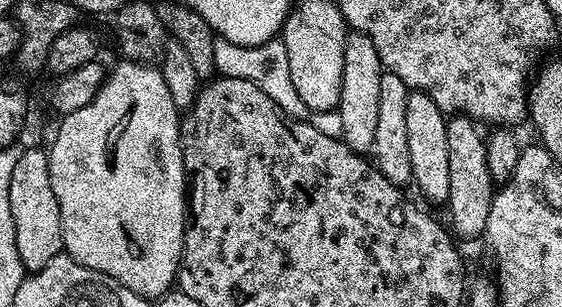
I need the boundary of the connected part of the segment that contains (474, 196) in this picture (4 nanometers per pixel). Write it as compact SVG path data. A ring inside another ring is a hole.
M453 114L447 120L447 159L451 178L451 194L447 201L450 220L448 223L458 237L480 237L491 214L495 185L491 178L491 170L487 170L485 136L477 128L480 128L478 121L469 116Z

